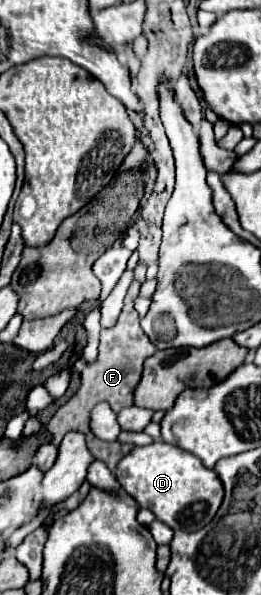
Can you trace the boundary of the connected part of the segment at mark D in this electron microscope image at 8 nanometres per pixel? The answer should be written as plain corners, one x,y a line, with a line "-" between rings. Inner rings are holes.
151,442
147,446
135,446
125,458
121,458
121,462
117,464
115,470
115,478
121,484
121,488
131,494
141,508
147,508
155,514
157,520
161,520
163,524
167,524
173,530
187,530
187,532
197,532
203,526
207,526
213,516
217,514
221,502
223,502
223,484
219,480
219,476
215,474
215,470
201,466
201,460
177,446
171,446
167,442

